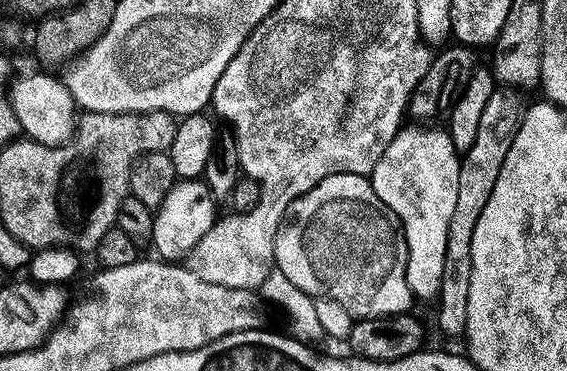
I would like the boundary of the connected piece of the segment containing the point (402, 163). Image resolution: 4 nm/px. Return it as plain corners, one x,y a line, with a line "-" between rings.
410,123
398,130
398,134
384,147
384,155
368,174
376,195
398,216
402,234
406,236
408,259
406,278
415,298
433,298
440,288
444,271
444,255
448,247
448,223
452,223
452,211
456,211
456,195
460,195
459,146
454,144
445,128
421,129
418,123

